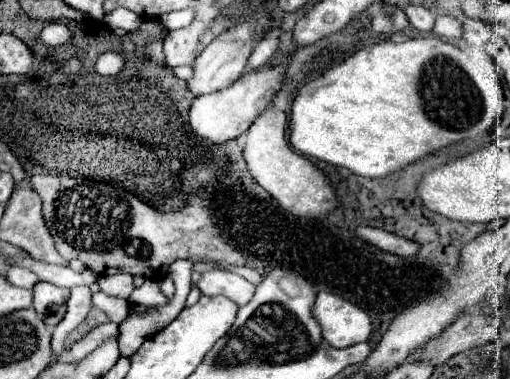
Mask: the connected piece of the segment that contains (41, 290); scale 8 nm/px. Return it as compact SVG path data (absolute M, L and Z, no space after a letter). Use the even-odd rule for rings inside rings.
M37 282L33 286L33 310L47 326L57 326L65 314L65 302L69 298L67 288L59 288L49 282Z

